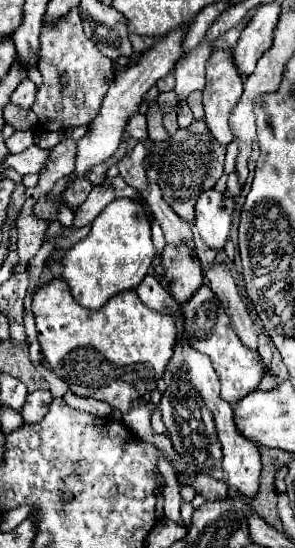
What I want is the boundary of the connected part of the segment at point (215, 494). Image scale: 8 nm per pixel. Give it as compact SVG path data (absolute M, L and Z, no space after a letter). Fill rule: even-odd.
M197 474L193 480L185 480L185 478L179 478L181 484L191 484L197 488L199 494L207 496L207 500L219 500L219 498L225 498L229 488L225 488L223 482L207 476L207 474Z

